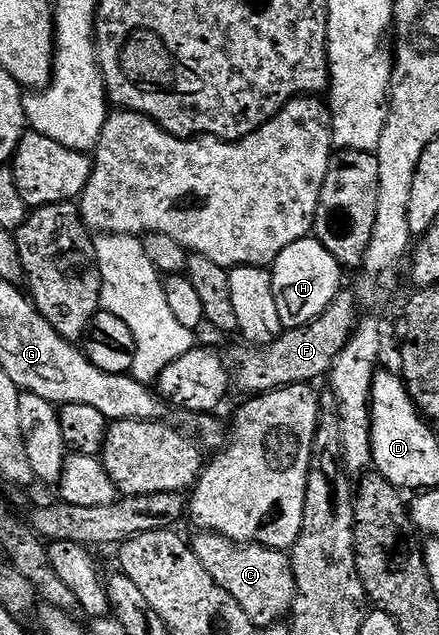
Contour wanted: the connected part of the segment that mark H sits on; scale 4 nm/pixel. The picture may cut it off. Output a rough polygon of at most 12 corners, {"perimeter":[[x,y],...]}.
{"perimeter":[[316,237],[271,264],[282,328],[305,327],[343,290]]}

